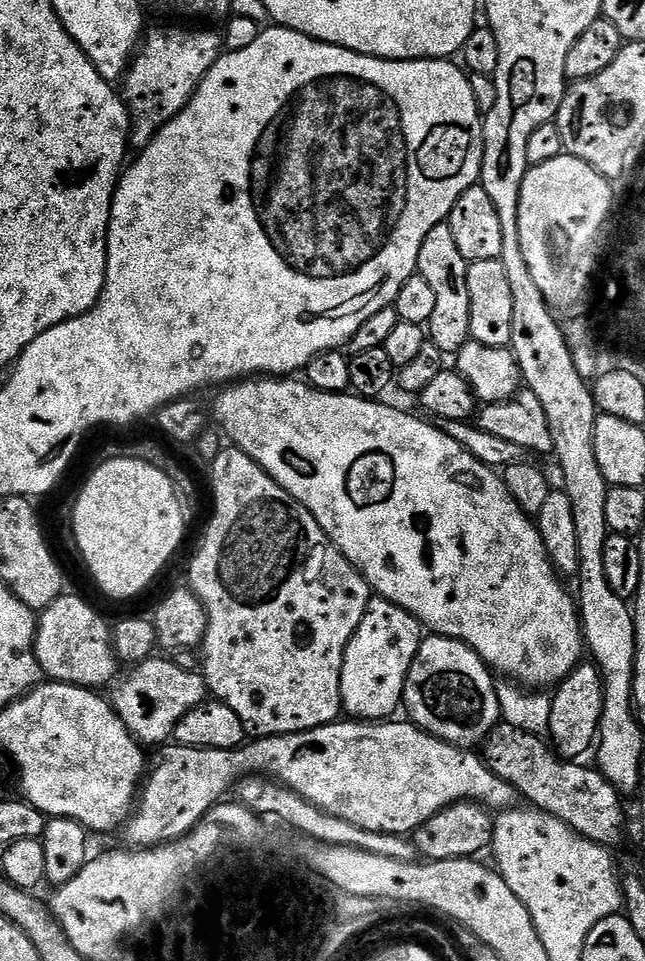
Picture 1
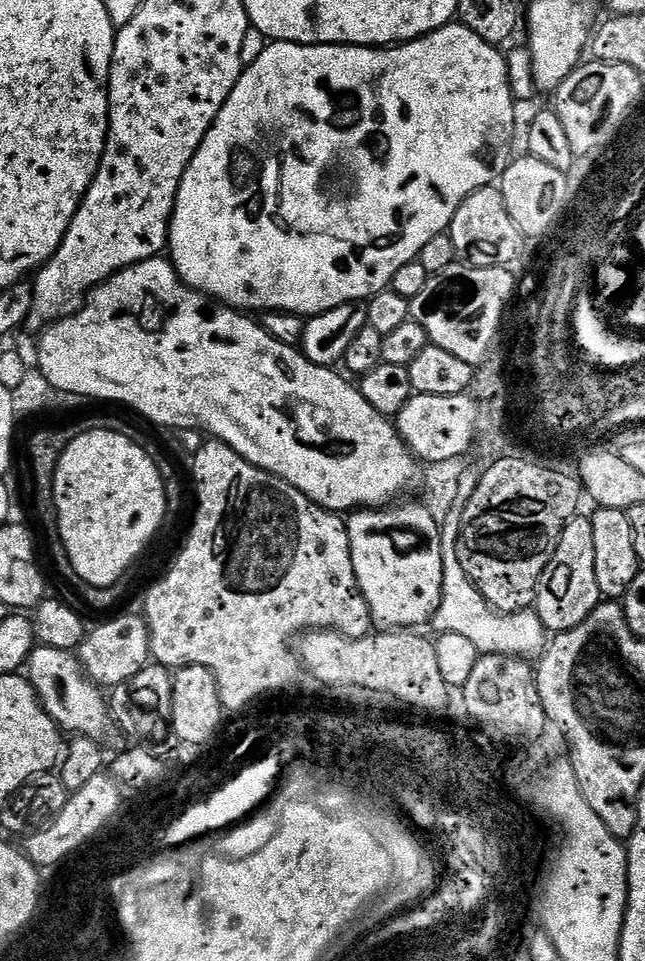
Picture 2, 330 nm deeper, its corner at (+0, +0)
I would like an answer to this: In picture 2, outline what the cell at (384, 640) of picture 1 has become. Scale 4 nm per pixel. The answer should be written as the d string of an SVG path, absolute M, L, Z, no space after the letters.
M408 504L405 508L394 508L396 506L383 506L371 510L356 510L347 517L348 537L350 538L350 558L354 562L354 574L358 578L358 586L366 598L366 602L372 611L372 623L383 626L385 629L415 629L416 624L427 625L432 616L438 610L442 602L442 542L440 541L440 526L431 517L428 507L419 504Z

